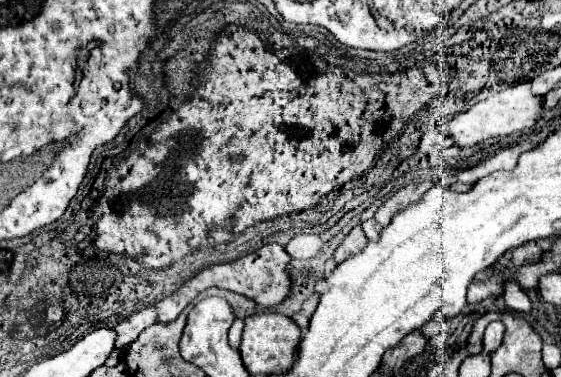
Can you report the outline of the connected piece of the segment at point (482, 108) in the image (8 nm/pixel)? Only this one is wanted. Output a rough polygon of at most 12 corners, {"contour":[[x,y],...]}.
{"contour":[[516,83],[456,115],[460,147],[518,133],[542,117],[544,97]]}

